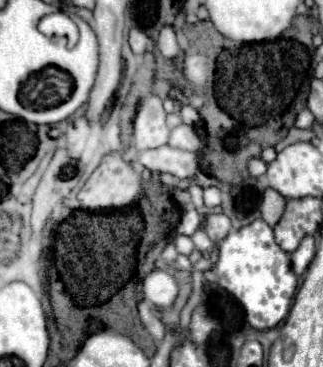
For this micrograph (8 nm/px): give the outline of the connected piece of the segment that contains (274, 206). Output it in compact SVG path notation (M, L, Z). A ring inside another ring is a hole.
M265 189L263 193L263 203L261 203L261 211L263 211L263 221L267 221L271 227L275 227L275 223L281 219L283 211L285 211L287 201L283 199L283 195L279 195L279 191L275 189Z

